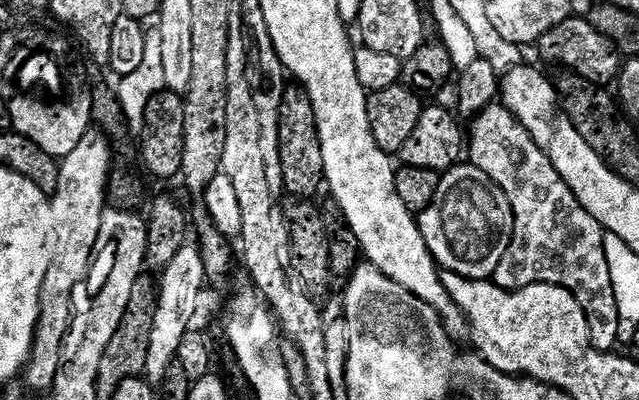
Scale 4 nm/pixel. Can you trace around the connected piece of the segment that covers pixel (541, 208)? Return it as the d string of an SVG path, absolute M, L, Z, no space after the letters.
M503 102L489 104L471 120L470 127L472 135L470 131L466 143L467 154L472 154L470 163L502 189L513 210L513 237L496 270L495 283L507 291L521 291L531 283L549 283L566 289L586 313L593 347L611 352L622 328L610 281L610 265L606 265L604 228L582 209L570 185L550 165L550 157L538 149L534 137L530 137Z

